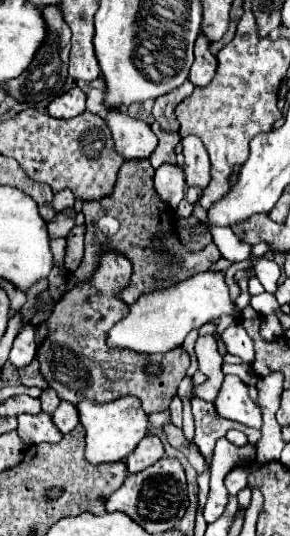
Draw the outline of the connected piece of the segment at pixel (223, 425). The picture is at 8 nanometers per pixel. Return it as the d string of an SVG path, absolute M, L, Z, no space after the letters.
M192 398L192 414L194 414L194 424L196 424L196 438L194 444L198 446L200 454L206 460L206 466L210 466L212 462L212 452L214 452L214 444L218 438L226 436L226 432L230 428L236 428L246 434L248 442L256 447L261 438L261 431L254 428L246 427L240 422L232 422L226 420L222 416L218 416L214 402L204 402L200 398Z

